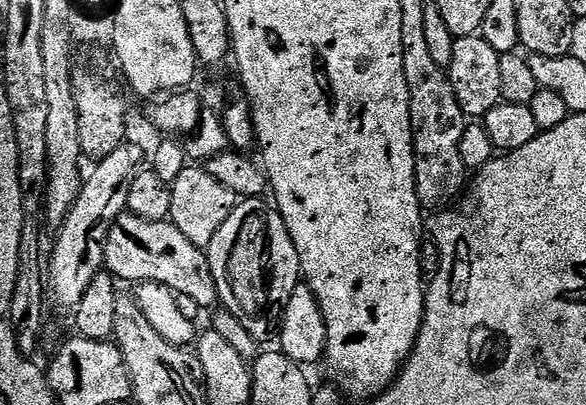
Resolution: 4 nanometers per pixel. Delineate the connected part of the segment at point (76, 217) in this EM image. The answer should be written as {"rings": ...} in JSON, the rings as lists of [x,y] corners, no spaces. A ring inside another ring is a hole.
{"rings":[[[127,142],[116,150],[112,150],[112,154],[108,154],[108,158],[97,161],[91,172],[89,169],[88,175],[82,182],[82,193],[76,198],[66,221],[57,229],[58,241],[55,242],[54,249],[51,252],[49,249],[48,252],[48,267],[45,269],[44,275],[48,289],[48,300],[53,307],[55,304],[56,307],[67,308],[67,310],[77,308],[80,298],[84,296],[84,290],[88,290],[88,286],[92,284],[92,278],[96,278],[96,274],[103,271],[106,263],[106,235],[110,233],[110,227],[127,211],[129,191],[132,182],[135,182],[143,167],[141,164],[141,146]]]}

